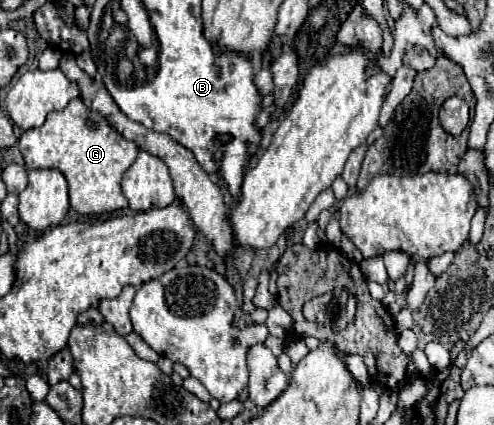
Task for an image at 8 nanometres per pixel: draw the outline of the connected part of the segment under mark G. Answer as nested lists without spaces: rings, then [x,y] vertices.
[[[70,100],[70,104],[62,112],[50,112],[46,122],[40,128],[30,128],[20,136],[20,152],[24,156],[26,168],[56,168],[60,170],[70,186],[70,206],[78,214],[100,214],[100,212],[116,212],[128,208],[128,200],[120,190],[122,174],[132,166],[138,156],[138,146],[132,140],[126,140],[106,116],[90,110],[82,100]]]

